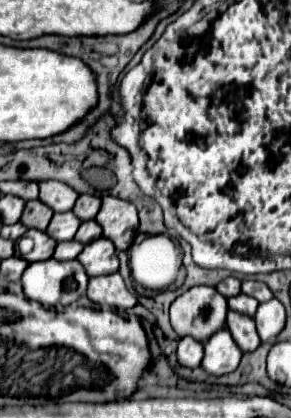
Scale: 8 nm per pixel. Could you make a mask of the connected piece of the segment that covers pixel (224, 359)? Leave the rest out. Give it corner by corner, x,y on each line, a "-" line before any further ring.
220,328
220,332
216,332
216,336
212,336
212,340
204,342
204,360
202,360
202,368
208,374
228,374
234,372
240,364
242,352
238,348
238,344
232,340
232,334
228,332
228,328

